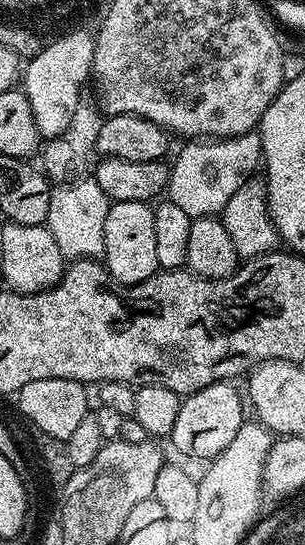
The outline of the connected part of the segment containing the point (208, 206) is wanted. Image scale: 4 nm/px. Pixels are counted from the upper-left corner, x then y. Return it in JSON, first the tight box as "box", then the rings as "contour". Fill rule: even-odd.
{"box":[167,131,263,218],"contour":[[[257,131],[241,137],[193,139],[182,145],[185,146],[178,151],[177,158],[171,161],[167,197],[191,218],[220,214],[231,195],[258,172],[263,161],[261,134]]]}

